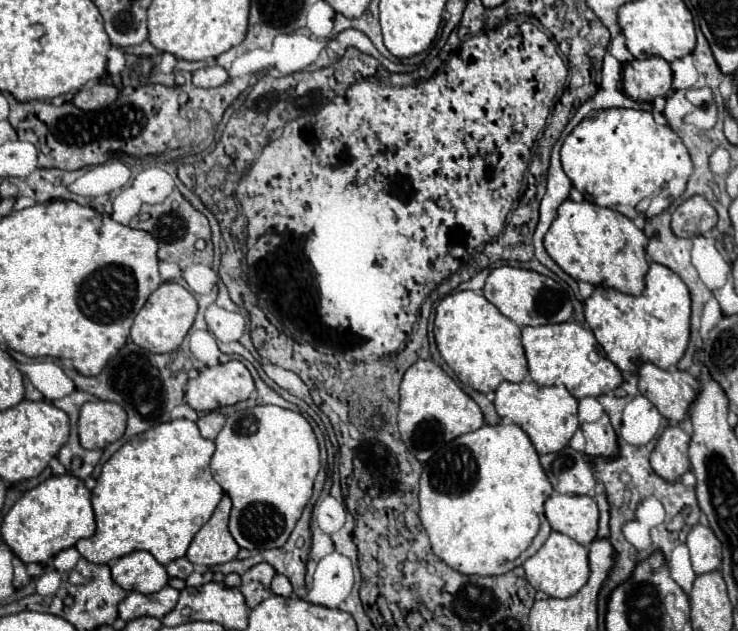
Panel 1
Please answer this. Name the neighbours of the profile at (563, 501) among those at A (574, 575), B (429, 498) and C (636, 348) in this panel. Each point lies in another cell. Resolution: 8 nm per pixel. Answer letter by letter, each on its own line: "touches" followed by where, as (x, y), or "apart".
A: touches (570, 537)
B: touches (544, 512)
C: apart

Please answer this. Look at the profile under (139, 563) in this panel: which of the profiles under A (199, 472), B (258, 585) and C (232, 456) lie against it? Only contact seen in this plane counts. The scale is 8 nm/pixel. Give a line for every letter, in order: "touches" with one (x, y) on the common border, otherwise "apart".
A: touches (139, 550)
B: apart
C: apart

